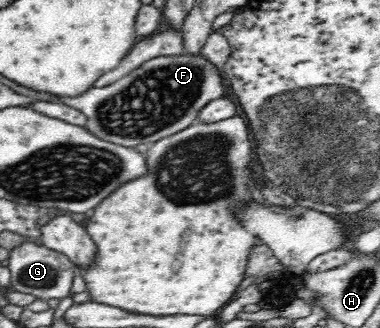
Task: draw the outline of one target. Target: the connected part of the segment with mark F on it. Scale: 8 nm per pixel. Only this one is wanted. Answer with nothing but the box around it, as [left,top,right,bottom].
[67,54,225,147]

